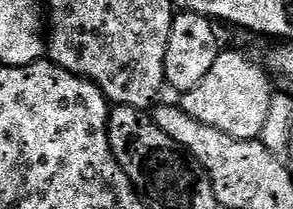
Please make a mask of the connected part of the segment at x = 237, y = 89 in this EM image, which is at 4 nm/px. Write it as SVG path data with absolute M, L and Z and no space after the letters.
M222 50L215 58L215 66L211 66L211 71L199 81L199 86L180 97L179 107L191 118L215 130L223 130L223 134L231 134L231 138L258 139L267 123L267 110L271 110L275 91L275 85L269 81L270 73L262 68L241 52Z

